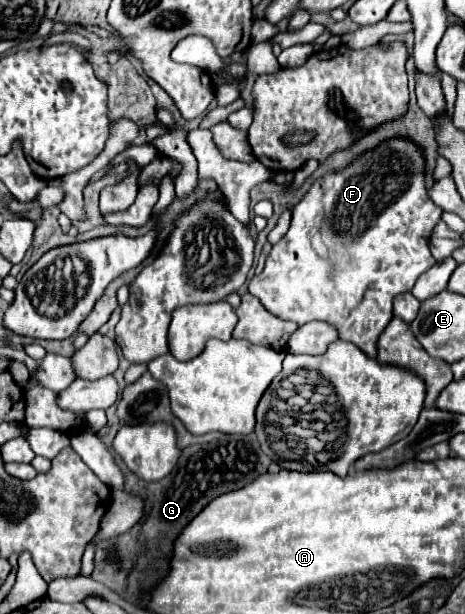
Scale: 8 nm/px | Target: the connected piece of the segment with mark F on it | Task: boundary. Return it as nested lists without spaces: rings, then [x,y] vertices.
[[[392,136],[356,156],[346,168],[326,172],[294,206],[290,230],[272,246],[262,274],[250,280],[250,294],[258,296],[270,314],[292,320],[298,326],[310,320],[334,324],[342,340],[356,344],[364,354],[376,358],[378,338],[392,320],[392,300],[398,294],[410,292],[418,276],[436,264],[428,240],[434,226],[442,220],[442,208],[430,200],[424,178],[424,150],[408,136]]]

